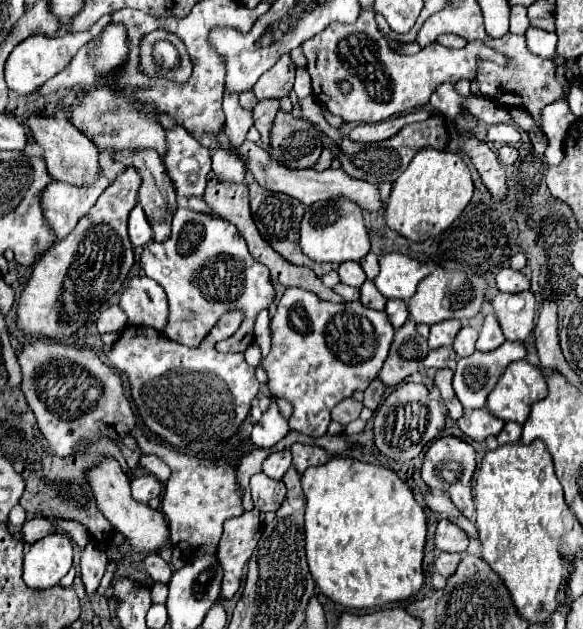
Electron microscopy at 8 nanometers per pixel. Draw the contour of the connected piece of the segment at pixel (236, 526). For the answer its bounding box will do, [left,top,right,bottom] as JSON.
[217,510,261,600]

